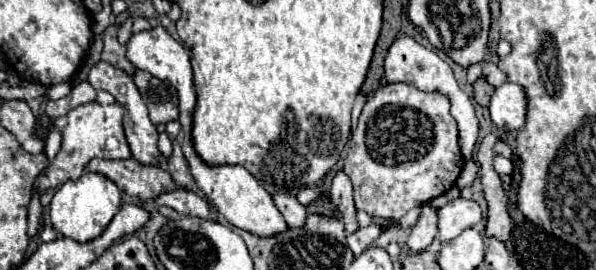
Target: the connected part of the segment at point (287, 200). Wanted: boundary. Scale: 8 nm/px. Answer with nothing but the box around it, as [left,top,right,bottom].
[273,193,307,229]

